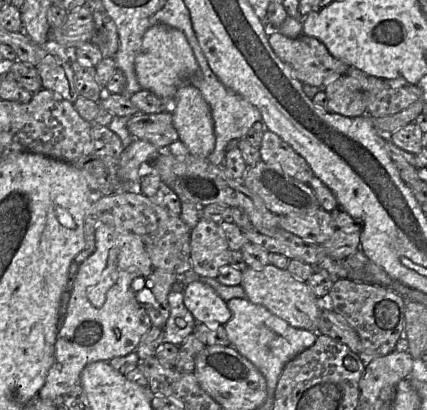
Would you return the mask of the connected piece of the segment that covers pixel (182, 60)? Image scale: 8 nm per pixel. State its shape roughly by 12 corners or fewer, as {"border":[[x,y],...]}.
{"border":[[145,32],[135,58],[143,90],[170,101],[194,79],[197,61],[183,32]]}

